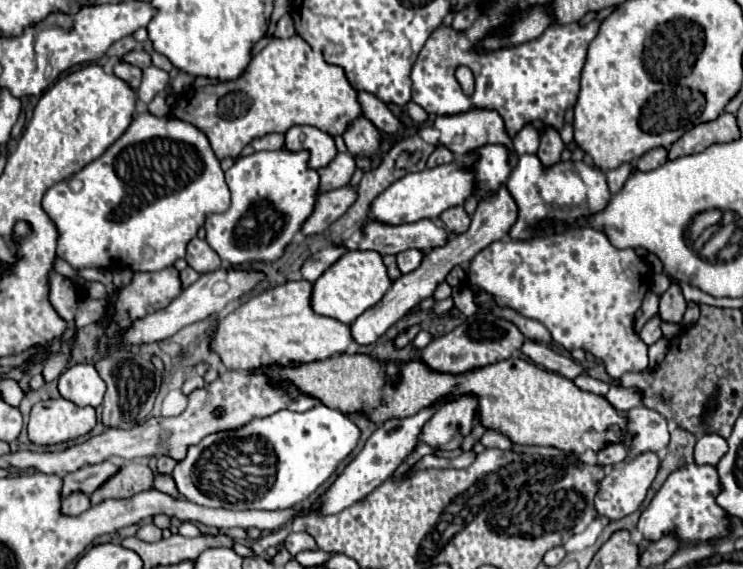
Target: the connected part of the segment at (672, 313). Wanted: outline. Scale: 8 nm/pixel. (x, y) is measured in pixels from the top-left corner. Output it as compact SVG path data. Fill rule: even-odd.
M671 285L663 295L661 295L661 303L659 303L659 317L667 323L681 323L683 313L687 309L685 297L681 293L679 285Z

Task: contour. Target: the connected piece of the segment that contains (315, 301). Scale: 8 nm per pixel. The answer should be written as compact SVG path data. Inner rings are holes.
M347 251L343 253L315 283L311 293L311 307L315 313L337 319L341 323L351 323L365 309L373 307L389 289L391 281L381 255L375 251Z

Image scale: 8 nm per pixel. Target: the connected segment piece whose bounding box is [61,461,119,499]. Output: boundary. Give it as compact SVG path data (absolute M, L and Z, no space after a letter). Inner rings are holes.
M103 461L103 463L95 463L95 465L85 465L73 473L67 473L63 477L63 487L61 487L61 497L69 497L71 493L85 493L91 495L103 481L107 481L107 477L111 477L111 473L117 473L117 465Z

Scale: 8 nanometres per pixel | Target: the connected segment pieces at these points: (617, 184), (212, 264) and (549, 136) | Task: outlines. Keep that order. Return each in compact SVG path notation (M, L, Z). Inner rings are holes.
M627 163L627 165L621 165L619 169L607 171L607 185L609 185L609 191L611 191L613 195L623 189L625 181L627 181L629 175L631 175L631 169L633 169L633 167Z
M193 239L187 245L187 255L185 255L189 267L193 267L197 273L207 273L207 271L215 271L223 265L221 257L201 239Z
M545 127L541 131L541 145L539 145L539 151L537 151L537 157L541 159L543 165L555 165L561 157L561 151L563 151L563 141L559 137L559 133L553 129L553 127Z

